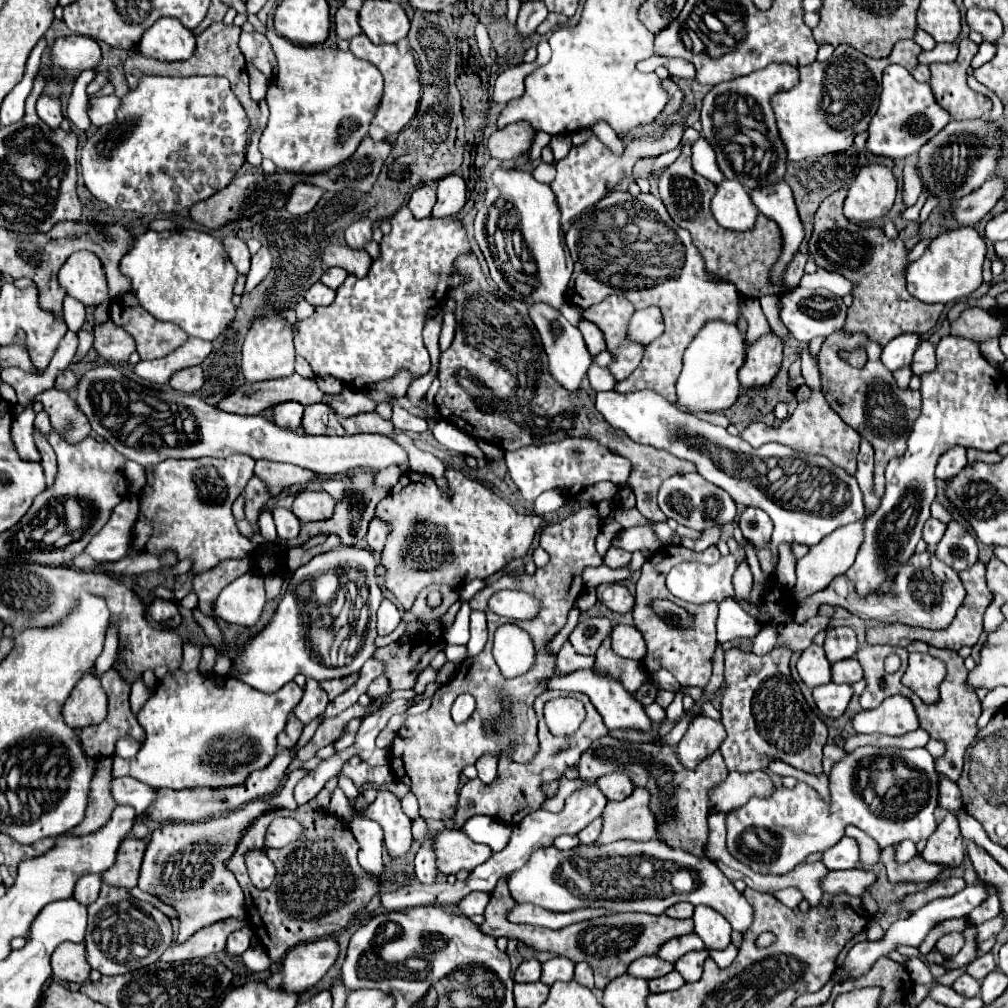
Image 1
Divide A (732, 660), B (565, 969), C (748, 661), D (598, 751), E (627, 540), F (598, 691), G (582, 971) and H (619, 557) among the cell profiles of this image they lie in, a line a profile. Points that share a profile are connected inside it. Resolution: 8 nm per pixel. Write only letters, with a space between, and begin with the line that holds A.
A C
B
D
E
F
G
H

